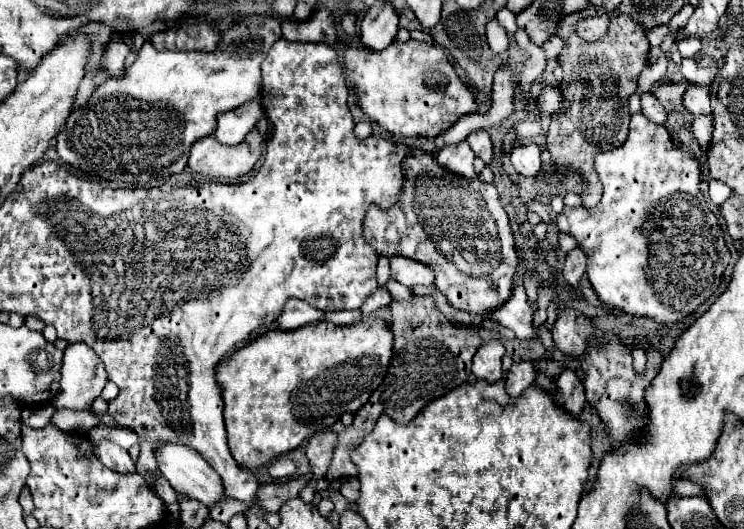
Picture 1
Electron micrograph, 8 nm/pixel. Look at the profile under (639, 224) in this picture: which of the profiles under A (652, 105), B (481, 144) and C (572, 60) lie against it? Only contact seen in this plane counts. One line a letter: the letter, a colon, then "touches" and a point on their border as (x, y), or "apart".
A: touches (652, 119)
B: apart
C: touches (596, 169)

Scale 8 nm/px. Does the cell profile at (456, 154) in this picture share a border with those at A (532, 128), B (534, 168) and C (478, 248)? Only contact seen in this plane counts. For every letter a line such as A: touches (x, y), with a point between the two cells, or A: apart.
A: apart
B: apart
C: touches (452, 171)

